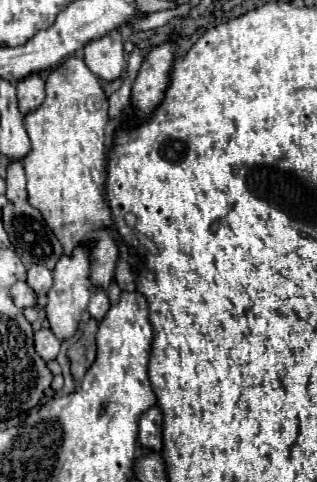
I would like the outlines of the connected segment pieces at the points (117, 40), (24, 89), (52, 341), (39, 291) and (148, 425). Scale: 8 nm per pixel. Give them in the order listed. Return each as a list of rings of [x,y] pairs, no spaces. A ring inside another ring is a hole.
[[[118,30],[92,40],[84,46],[86,66],[104,82],[112,82],[124,72],[124,48]]]
[[[32,74],[16,84],[16,92],[22,116],[30,114],[44,102],[44,80],[38,74]]]
[[[40,328],[40,330],[34,334],[34,346],[36,346],[38,356],[40,356],[44,362],[56,360],[58,350],[60,350],[60,342],[58,342],[56,336],[50,332],[50,328]]]
[[[30,266],[28,268],[28,278],[26,278],[28,286],[36,292],[36,296],[46,296],[48,290],[52,288],[52,272],[46,270],[44,266]]]
[[[152,406],[148,412],[142,414],[138,440],[144,448],[152,452],[162,450],[162,412],[158,406]]]

